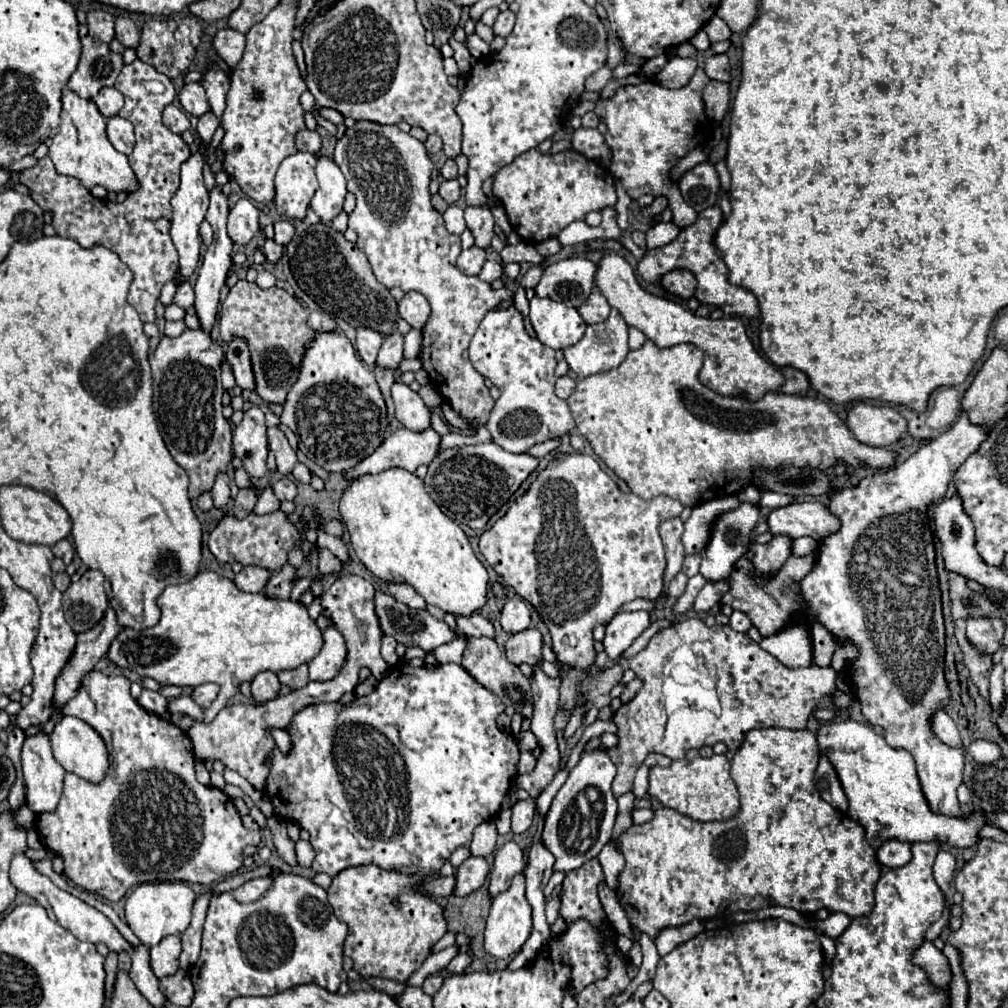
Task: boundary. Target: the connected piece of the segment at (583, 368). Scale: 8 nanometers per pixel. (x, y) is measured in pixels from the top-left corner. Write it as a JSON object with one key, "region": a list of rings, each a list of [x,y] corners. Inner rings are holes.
{"region":[[[612,308],[608,320],[604,320],[600,324],[590,324],[586,328],[584,338],[578,344],[564,350],[564,358],[570,366],[570,370],[574,370],[580,378],[616,368],[626,358],[626,354],[628,354],[628,326],[616,308]]]}

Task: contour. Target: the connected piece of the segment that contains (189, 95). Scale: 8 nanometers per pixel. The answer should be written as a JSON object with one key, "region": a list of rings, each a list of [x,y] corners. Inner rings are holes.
{"region":[[[194,82],[194,84],[184,84],[184,88],[180,90],[178,94],[178,100],[182,104],[182,108],[192,114],[192,116],[202,116],[210,110],[210,104],[208,104],[208,98],[206,98],[206,92],[202,88],[200,82]]]}

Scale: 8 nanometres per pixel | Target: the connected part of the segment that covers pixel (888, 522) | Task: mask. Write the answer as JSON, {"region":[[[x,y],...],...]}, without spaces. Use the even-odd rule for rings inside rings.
{"region":[[[962,412],[950,430],[924,444],[904,464],[894,470],[868,476],[854,488],[836,492],[828,508],[842,520],[842,530],[820,542],[816,566],[800,584],[816,618],[836,638],[850,640],[860,650],[860,658],[852,662],[844,674],[856,686],[856,698],[866,720],[884,728],[884,738],[892,748],[912,754],[930,810],[934,814],[962,818],[970,816],[960,808],[956,798],[956,790],[962,784],[964,748],[946,746],[930,728],[932,714],[950,698],[950,692],[944,680],[944,618],[934,566],[934,540],[928,524],[928,506],[942,500],[954,472],[980,448],[986,436],[988,428],[970,424],[968,416]]]}

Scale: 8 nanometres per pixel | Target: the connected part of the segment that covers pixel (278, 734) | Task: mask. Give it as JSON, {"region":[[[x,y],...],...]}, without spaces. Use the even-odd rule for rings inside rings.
{"region":[[[270,728],[270,734],[276,742],[276,746],[282,750],[282,752],[288,752],[290,750],[290,736],[286,730],[280,730],[280,728]]]}

